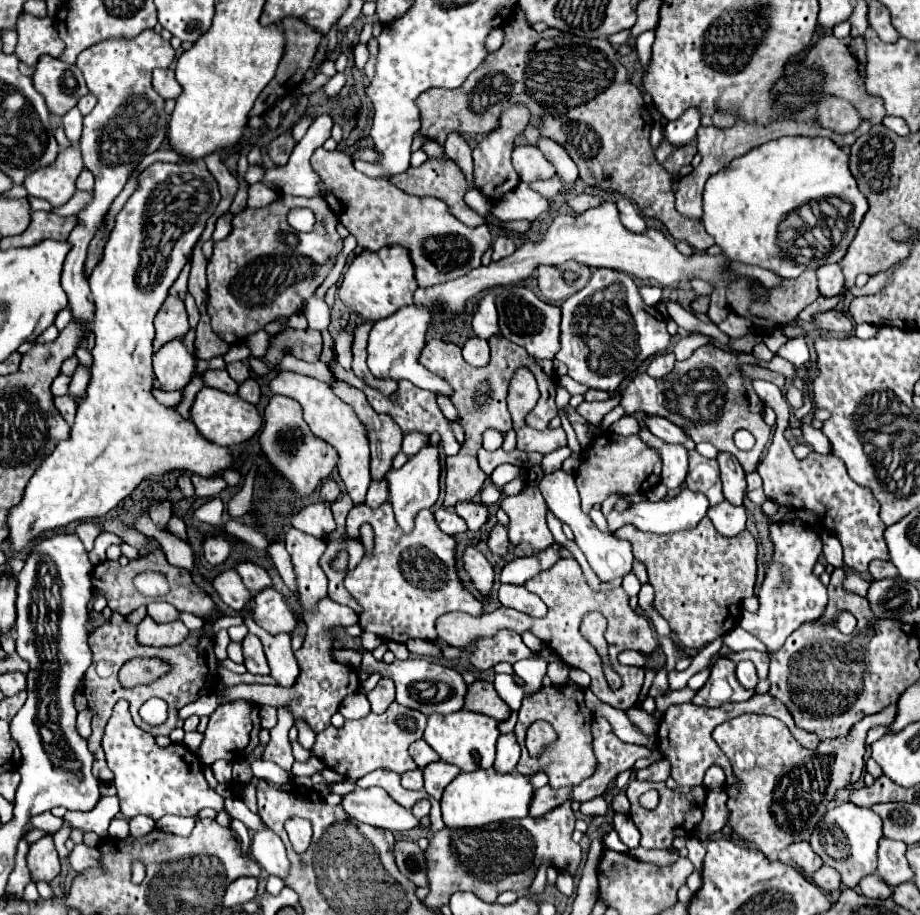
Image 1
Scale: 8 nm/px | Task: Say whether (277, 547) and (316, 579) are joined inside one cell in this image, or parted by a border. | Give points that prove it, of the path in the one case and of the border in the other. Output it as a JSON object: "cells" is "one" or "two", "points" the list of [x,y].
{"cells":"two","points":[[282,537],[283,541],[285,542],[286,550],[288,551],[288,554],[290,554],[293,571],[296,575],[296,591],[294,592]]}

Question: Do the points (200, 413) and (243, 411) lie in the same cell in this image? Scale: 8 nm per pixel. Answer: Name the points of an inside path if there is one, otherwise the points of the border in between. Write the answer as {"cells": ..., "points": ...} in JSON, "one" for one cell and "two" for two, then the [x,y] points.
{"cells":"one","points":[[228,419]]}

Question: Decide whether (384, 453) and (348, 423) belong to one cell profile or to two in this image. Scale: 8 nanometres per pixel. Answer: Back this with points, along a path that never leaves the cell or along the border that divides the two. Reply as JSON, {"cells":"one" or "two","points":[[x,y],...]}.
{"cells":"two","points":[[332,386],[334,394],[346,402],[346,404],[352,406],[358,420],[366,427],[371,452],[371,459],[369,461],[371,481]]}

